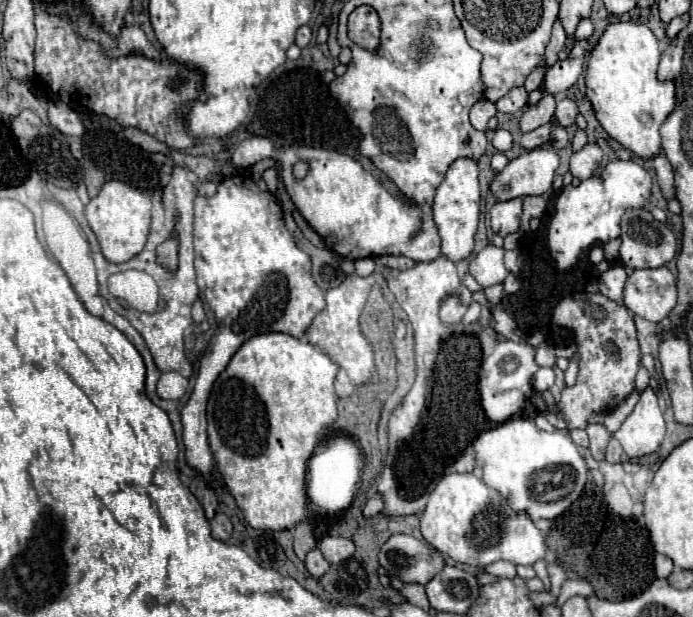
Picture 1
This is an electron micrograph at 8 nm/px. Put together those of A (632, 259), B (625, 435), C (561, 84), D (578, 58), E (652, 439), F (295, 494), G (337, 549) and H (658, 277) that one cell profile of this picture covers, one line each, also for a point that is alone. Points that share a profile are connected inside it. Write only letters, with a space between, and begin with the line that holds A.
A
B E
C D
F
G
H

